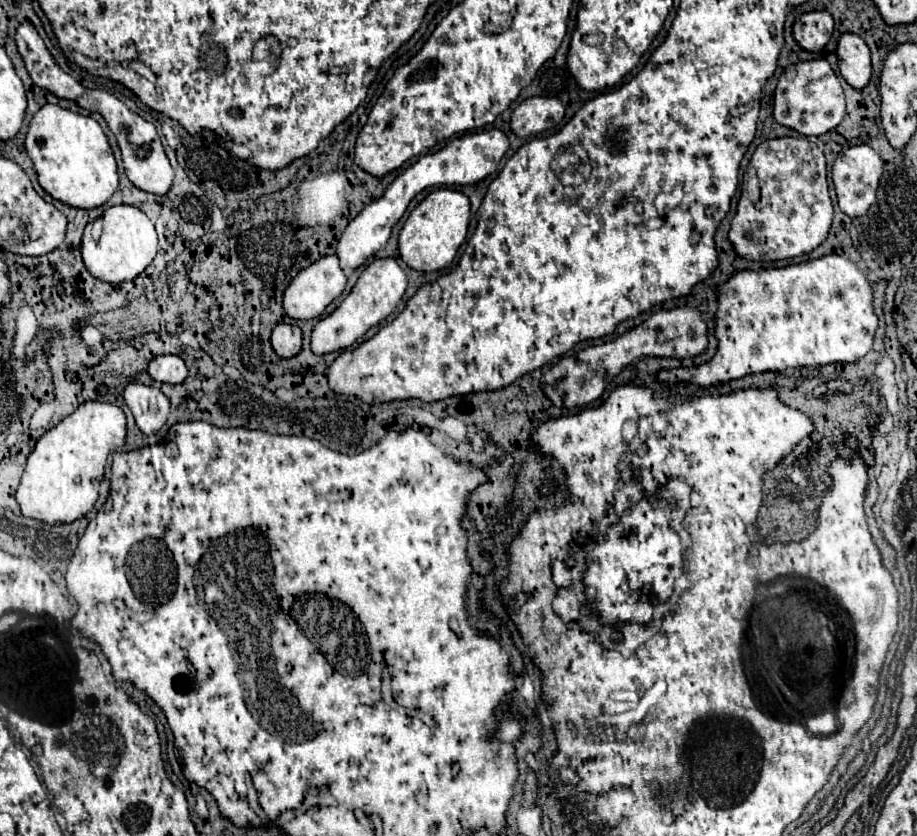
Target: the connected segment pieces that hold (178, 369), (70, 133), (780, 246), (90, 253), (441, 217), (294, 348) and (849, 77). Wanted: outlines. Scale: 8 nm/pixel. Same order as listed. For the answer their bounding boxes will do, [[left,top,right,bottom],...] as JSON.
[[148,354,188,384],[26,104,118,210],[730,136,832,262],[82,204,158,284],[400,188,470,272],[272,324,302,358],[836,32,870,90]]

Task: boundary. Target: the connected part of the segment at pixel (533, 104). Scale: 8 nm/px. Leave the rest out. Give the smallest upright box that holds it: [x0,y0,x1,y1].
[510,96,564,138]

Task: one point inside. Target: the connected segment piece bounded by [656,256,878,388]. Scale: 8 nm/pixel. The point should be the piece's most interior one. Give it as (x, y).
(818, 312)

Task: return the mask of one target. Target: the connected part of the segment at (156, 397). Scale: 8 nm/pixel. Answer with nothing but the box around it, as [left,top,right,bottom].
[124,382,170,434]

